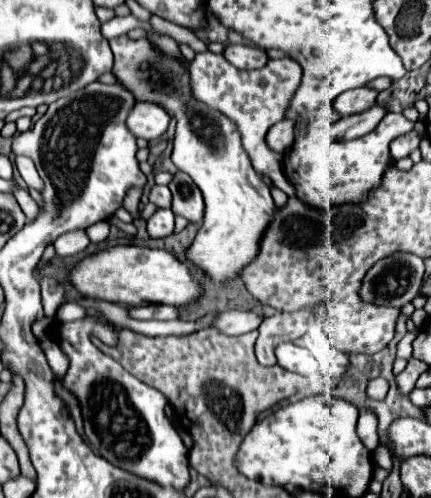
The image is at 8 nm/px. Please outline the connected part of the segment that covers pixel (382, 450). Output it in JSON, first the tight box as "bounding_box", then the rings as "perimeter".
{"bounding_box":[373,444,392,470],"perimeter":[[[379,444],[373,453],[375,463],[378,467],[386,470],[390,470],[392,468],[391,453],[385,445]]]}

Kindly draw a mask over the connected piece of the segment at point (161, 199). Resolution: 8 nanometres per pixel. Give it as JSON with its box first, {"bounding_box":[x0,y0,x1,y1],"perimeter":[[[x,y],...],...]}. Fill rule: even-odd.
{"bounding_box":[151,185,171,207],"perimeter":[[[153,185],[151,203],[155,203],[157,207],[171,207],[171,191],[165,185]]]}

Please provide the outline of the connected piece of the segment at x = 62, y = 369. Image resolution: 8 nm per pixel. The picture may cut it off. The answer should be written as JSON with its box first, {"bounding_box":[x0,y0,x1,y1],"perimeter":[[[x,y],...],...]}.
{"bounding_box":[39,341,69,379],"perimeter":[[[39,341],[39,345],[47,357],[47,363],[49,363],[55,379],[61,379],[67,373],[67,365],[69,365],[65,353],[57,347],[55,341]]]}

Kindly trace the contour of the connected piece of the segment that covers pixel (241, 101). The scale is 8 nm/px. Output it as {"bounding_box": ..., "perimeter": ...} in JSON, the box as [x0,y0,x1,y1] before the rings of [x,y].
{"bounding_box":[189,51,301,197],"perimeter":[[[211,51],[197,53],[195,59],[189,63],[193,95],[195,99],[207,103],[209,107],[227,115],[243,137],[243,149],[247,151],[249,159],[253,161],[253,169],[273,181],[279,189],[283,189],[289,197],[295,195],[293,183],[287,179],[281,167],[281,155],[271,151],[265,143],[265,133],[277,121],[285,119],[285,111],[301,83],[301,65],[291,57],[283,59],[269,59],[267,65],[259,71],[239,71],[231,67],[223,55],[215,55]]]}

